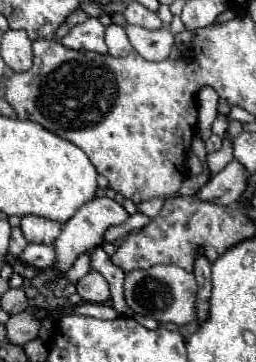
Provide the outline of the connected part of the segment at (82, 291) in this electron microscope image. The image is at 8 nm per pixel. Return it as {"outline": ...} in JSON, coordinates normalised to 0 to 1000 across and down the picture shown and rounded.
{"outline":[[[348,751],[293,790],[301,790],[301,812],[340,834],[402,840],[402,834],[426,834],[426,823],[434,823],[426,818],[426,785],[387,751]]]}

